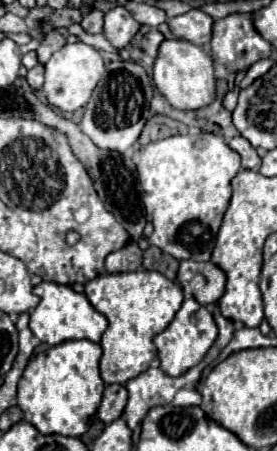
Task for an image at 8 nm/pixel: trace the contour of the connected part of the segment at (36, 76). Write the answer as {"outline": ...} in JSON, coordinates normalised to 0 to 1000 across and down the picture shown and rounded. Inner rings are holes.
{"outline":[[[134,144],[97,162],[97,184],[112,188],[112,197],[155,193],[155,144]]]}

